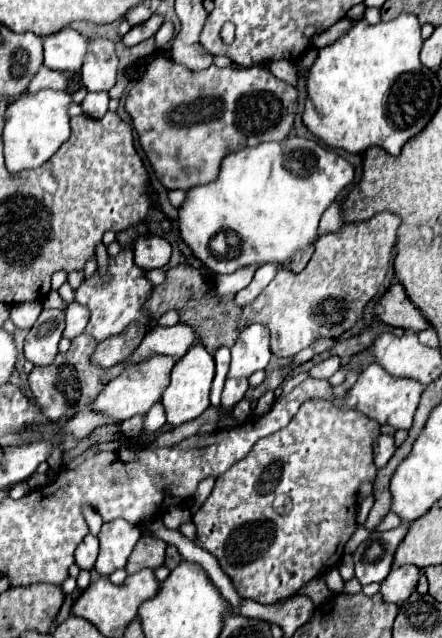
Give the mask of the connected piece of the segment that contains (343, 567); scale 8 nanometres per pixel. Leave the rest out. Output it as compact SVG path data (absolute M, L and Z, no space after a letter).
M344 554L344 556L342 556L342 562L338 564L338 570L340 570L342 580L354 578L354 560L352 560L350 554Z

